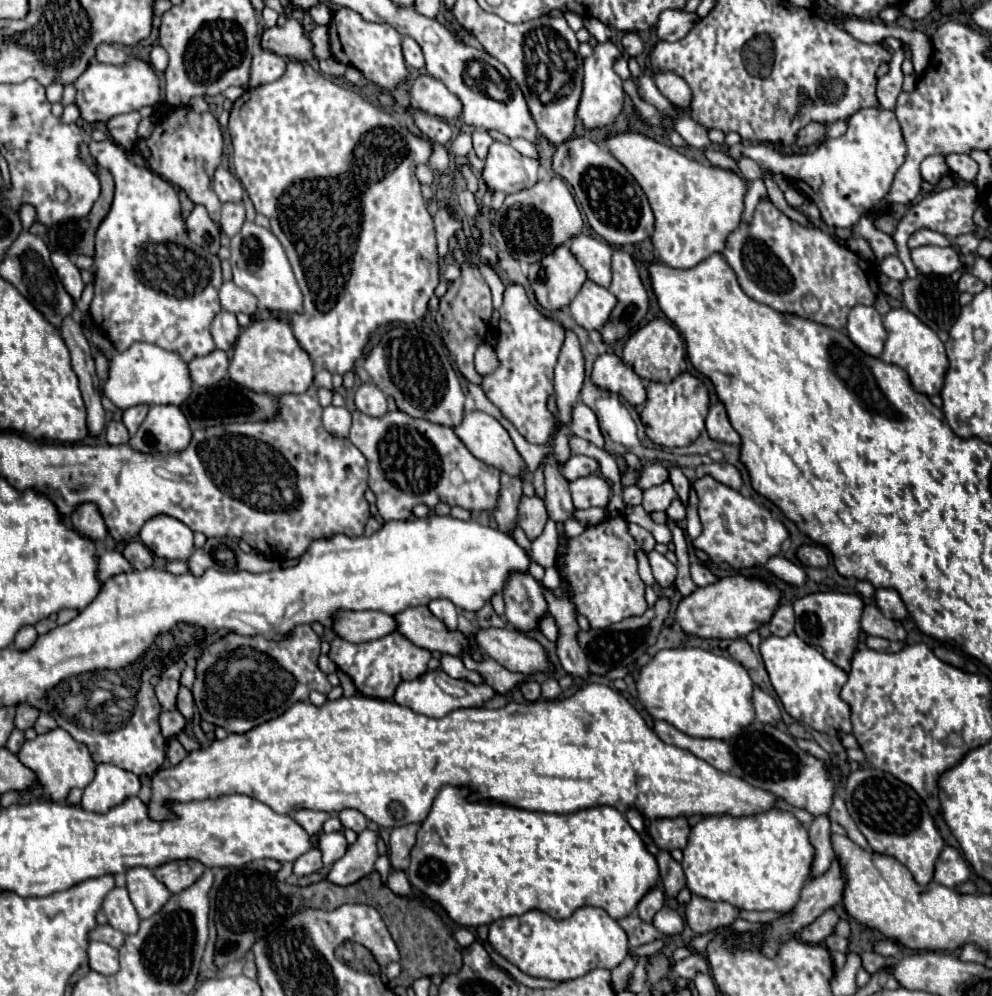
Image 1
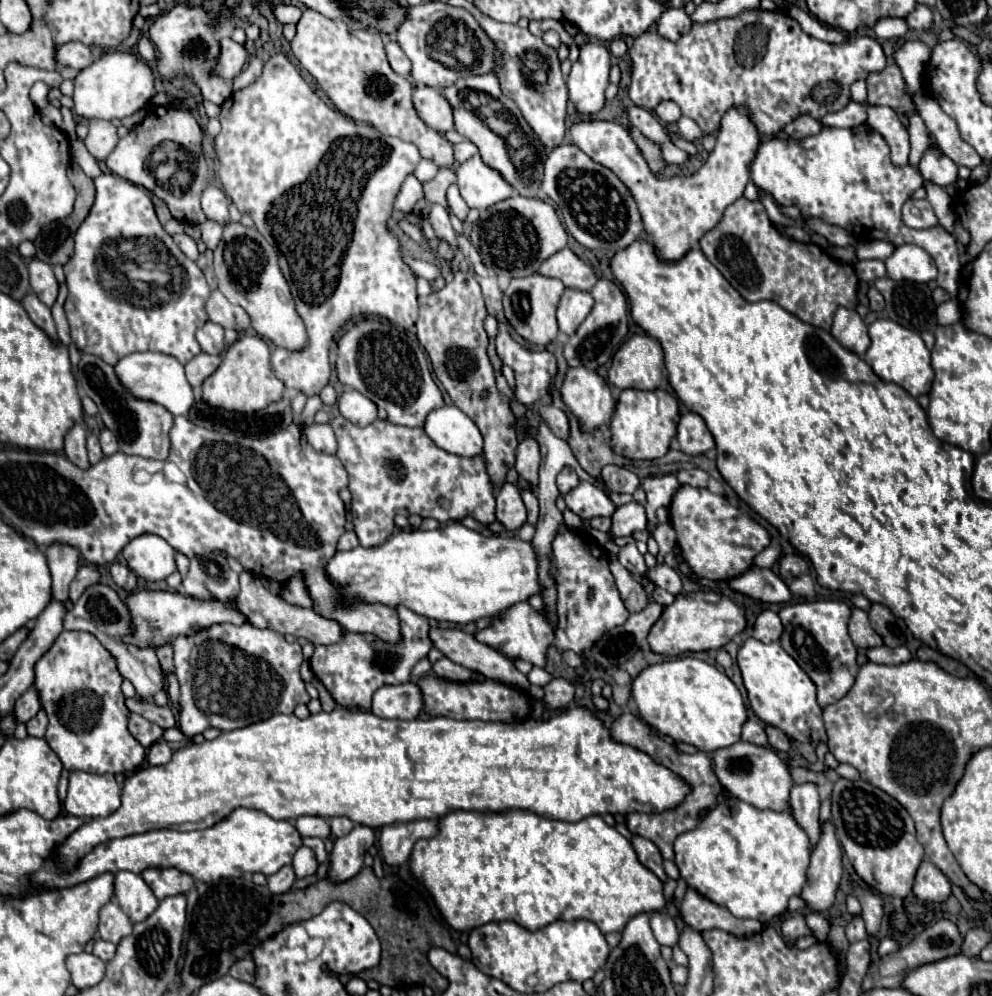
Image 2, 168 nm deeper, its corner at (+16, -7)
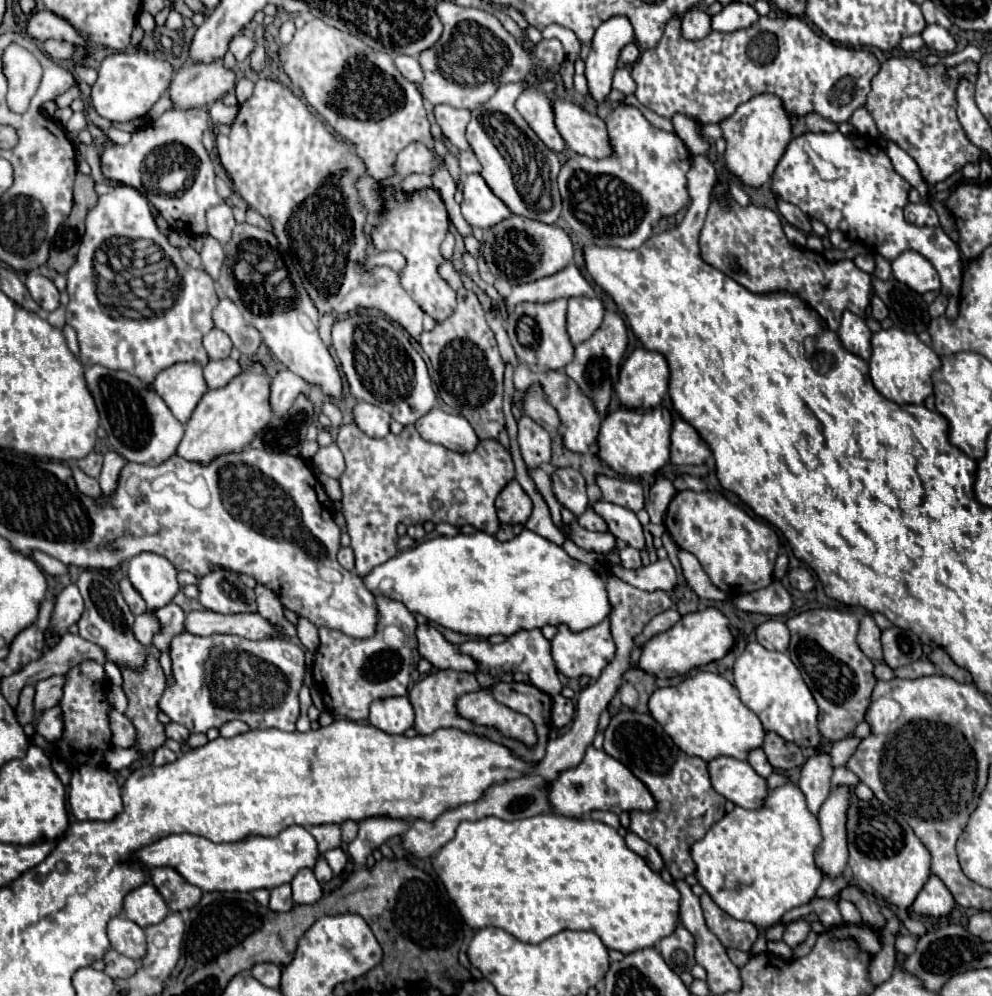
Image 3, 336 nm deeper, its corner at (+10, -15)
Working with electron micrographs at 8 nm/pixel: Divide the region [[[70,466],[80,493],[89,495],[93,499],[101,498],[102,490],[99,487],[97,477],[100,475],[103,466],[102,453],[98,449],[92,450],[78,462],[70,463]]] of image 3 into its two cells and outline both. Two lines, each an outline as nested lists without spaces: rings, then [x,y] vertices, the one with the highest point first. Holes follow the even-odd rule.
[[[98,449],[92,450],[83,459],[79,459],[75,462],[77,467],[80,467],[86,475],[89,477],[97,478],[102,470],[103,466],[103,455],[98,451]]]
[[[70,463],[71,471],[73,472],[74,480],[80,490],[80,493],[89,495],[90,498],[96,499],[102,497],[102,490],[99,487],[99,481],[95,477],[89,477],[86,475],[80,467],[77,467],[75,463]]]

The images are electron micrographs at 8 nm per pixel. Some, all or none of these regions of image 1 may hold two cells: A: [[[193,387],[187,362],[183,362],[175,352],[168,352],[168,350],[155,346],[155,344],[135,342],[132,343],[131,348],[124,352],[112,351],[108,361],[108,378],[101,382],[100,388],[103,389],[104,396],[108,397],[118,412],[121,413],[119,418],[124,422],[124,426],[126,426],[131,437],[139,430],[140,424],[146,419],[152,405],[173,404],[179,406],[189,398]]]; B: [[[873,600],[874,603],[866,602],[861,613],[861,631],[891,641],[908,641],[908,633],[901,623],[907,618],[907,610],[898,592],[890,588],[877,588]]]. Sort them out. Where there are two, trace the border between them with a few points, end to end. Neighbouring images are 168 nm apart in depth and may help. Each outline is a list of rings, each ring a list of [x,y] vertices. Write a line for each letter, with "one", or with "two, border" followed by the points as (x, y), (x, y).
A: two, border (150, 406), (145, 403), (132, 405), (121, 413)
B: two, border (874, 602), (885, 615), (900, 621)

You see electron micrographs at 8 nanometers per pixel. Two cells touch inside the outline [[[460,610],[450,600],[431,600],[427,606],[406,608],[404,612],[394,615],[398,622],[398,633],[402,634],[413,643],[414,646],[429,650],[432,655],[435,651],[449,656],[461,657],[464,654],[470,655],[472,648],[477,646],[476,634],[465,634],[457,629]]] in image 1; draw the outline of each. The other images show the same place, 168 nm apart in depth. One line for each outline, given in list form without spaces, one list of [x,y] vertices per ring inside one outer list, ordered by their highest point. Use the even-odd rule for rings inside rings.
[[[445,599],[431,600],[431,603],[427,606],[436,618],[444,622],[446,627],[451,630],[457,629],[460,610],[457,609],[457,606],[452,601]]]
[[[428,606],[406,608],[404,612],[399,612],[399,614],[394,615],[394,618],[396,618],[396,622],[398,622],[398,633],[405,636],[414,646],[429,650],[432,655],[435,651],[438,651],[441,652],[441,654],[461,657],[464,654],[470,655],[472,648],[477,646],[475,633],[465,634],[464,632],[460,632],[459,629],[449,629],[442,620],[436,618],[436,616],[430,612]]]

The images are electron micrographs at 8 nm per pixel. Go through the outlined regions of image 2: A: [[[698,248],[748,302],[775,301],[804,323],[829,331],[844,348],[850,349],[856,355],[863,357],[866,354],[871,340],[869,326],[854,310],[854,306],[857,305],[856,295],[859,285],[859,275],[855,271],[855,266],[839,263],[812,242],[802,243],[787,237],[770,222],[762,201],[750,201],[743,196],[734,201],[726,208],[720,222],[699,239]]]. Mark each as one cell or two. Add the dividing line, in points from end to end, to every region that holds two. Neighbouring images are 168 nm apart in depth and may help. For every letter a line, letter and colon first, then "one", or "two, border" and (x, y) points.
A: two, border (853, 308), (840, 306), (832, 315), (829, 330)

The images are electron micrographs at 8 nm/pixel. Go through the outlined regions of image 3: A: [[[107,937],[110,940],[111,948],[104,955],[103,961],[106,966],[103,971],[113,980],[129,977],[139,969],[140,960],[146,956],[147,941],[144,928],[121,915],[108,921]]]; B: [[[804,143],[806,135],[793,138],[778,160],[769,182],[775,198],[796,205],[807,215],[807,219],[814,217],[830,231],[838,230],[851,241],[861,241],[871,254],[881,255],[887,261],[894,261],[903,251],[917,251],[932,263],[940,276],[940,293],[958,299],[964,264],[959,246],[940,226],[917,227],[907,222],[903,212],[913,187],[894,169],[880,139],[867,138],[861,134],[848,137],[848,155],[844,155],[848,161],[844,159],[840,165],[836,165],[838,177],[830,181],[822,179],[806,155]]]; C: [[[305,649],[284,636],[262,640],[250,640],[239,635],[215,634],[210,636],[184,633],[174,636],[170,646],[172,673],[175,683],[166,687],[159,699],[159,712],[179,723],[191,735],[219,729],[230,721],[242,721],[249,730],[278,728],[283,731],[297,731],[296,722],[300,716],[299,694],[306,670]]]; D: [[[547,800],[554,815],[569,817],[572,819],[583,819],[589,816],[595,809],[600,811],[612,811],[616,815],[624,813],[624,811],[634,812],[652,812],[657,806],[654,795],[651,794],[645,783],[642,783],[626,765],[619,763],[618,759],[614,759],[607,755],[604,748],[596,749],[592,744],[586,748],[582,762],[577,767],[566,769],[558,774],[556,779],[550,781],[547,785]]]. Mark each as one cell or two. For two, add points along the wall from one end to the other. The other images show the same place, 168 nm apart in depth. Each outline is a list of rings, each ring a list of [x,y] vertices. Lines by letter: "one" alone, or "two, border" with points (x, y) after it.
A: two, border (110, 948), (124, 954), (138, 962)
B: one
C: one
D: one

